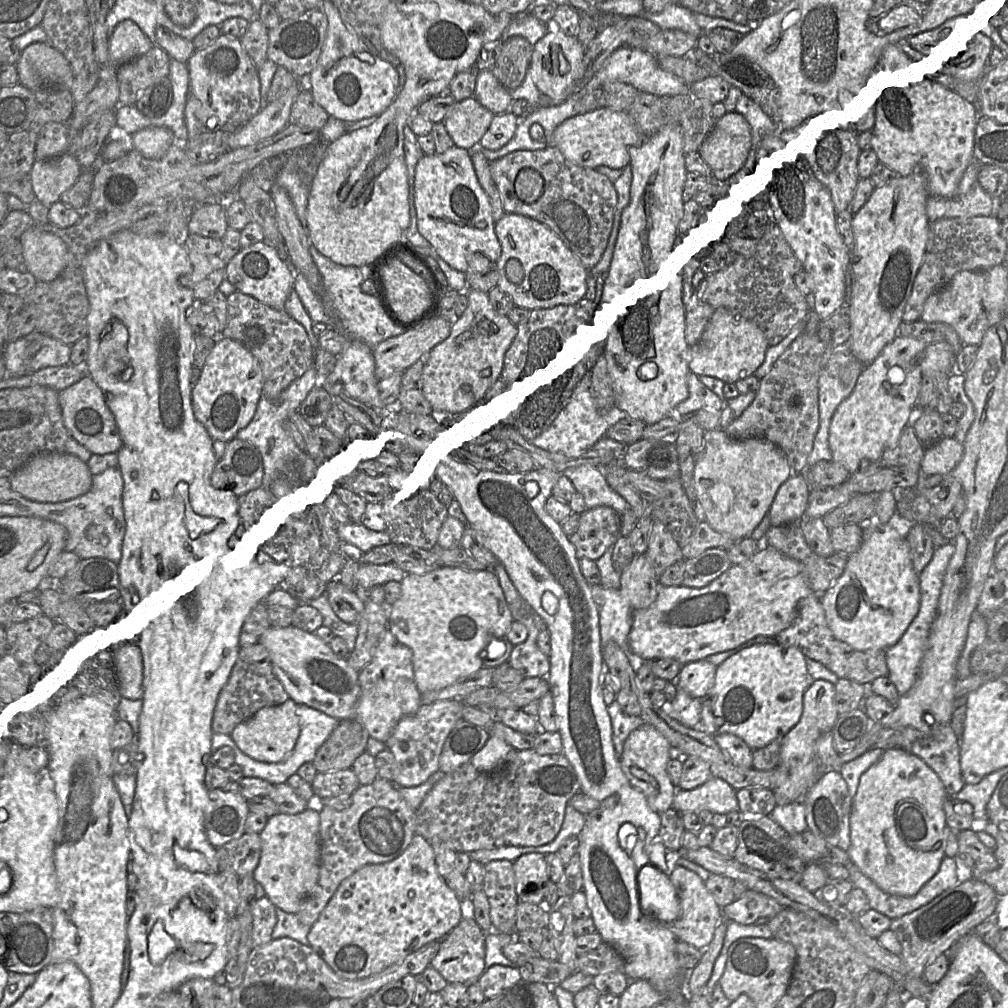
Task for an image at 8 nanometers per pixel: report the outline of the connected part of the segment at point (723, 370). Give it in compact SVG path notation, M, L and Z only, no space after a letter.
M719 307L699 342L690 347L689 370L697 376L711 376L725 383L735 383L755 373L763 363L768 347L766 337L756 323Z

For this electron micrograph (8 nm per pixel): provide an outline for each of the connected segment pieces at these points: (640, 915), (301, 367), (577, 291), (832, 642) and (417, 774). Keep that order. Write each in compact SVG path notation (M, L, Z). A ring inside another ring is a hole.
M421 435L405 436L417 450L417 462L425 473L441 480L451 490L467 518L468 525L480 542L504 565L519 593L547 623L551 637L550 671L547 681L553 695L555 712L560 718L559 733L563 754L576 772L580 792L599 803L598 808L586 816L584 827L578 834L583 891L596 931L601 935L603 942L614 947L623 957L624 974L630 981L647 980L660 992L677 990L683 974L676 956L678 938L668 924L656 920L642 910L637 875L647 864L654 865L669 875L675 867L674 859L678 857L678 853L669 852L663 844L660 837L660 813L652 810L646 797L630 784L622 771L620 757L615 752L612 723L602 695L603 657L599 607L595 604L590 586L582 575L574 545L563 532L561 524L545 510L545 503L552 495L552 488L562 473L544 467L536 467L524 473L478 470L452 457ZM625 823L634 825L639 834L623 843L624 841L619 841L618 832Z
M236 291L227 297L229 321L223 337L244 345L258 360L264 378L263 396L277 400L315 364L315 350L305 328L285 310L271 308Z
M506 213L495 223L502 254L496 264L499 272L499 289L514 302L515 307L527 310L549 309L558 305L592 307L596 278L582 266L580 261L561 240L544 224L526 216ZM510 261L519 261L525 271L522 284L512 283L507 274Z
M813 593L803 599L793 623L773 638L781 645L797 647L805 657L822 663L839 678L870 684L877 677L888 676L886 650L859 651L837 639L828 625L820 598L821 594Z
M463 699L441 700L421 704L418 711L403 717L395 726L386 747L391 750L397 762L397 776L394 784L415 787L423 784L439 769L439 759L445 740L458 721L462 719Z

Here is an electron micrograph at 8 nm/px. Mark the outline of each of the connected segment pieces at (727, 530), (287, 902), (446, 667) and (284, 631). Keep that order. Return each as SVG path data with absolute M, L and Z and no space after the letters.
M724 429L705 431L703 450L694 467L694 489L705 513L705 521L717 532L739 541L750 537L768 513L780 486L792 475L792 470L784 452L774 443L759 438L736 440Z
M309 803L309 807L307 807L303 812L297 814L275 814L268 819L265 828L259 834L261 839L261 855L259 863L253 872L253 878L256 882L261 884L265 891L266 897L271 900L275 907L280 908L287 913L296 914L300 911L303 903L310 896L318 881L320 864L320 812L318 812L316 809L317 805L314 803Z
M440 566L433 571L421 575L406 573L400 581L400 585L401 593L399 598L392 605L388 605L387 629L397 638L399 642L411 649L414 678L417 689L421 694L446 688L482 668L484 665L484 649L486 652L488 645L492 640L502 640L507 637L511 623L514 620L505 600L499 579L492 569L466 570L459 567Z
M293 625L270 626L259 641L269 653L273 673L296 704L305 704L339 720L355 717L361 690L359 672L348 664L344 656L336 655L328 643Z

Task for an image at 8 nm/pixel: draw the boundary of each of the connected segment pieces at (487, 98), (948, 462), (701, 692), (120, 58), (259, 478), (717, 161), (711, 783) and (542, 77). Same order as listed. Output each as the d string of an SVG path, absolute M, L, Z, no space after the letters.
M491 71L478 72L474 98L494 115L508 111L513 99Z
M942 437L934 445L925 448L920 468L921 475L946 475L958 465L963 454L963 443L955 437Z
M707 659L684 664L676 678L676 686L693 698L703 699L715 682L717 666Z
M124 20L109 39L111 63L120 66L150 51L154 44L132 20Z
M237 438L227 443L224 456L218 461L215 471L225 472L234 495L241 497L263 486L264 461L259 450L252 444Z
M738 112L726 113L717 123L700 149L703 162L710 168L722 189L733 188L738 182L733 176L745 165L752 149L752 133L746 119Z
M712 777L692 790L678 789L672 807L679 813L709 810L713 814L738 811L736 790L726 781Z
M549 29L533 46L531 77L542 97L550 100L549 104L560 104L575 92L575 85L585 73L585 54L586 48L576 37L568 36L558 29Z

